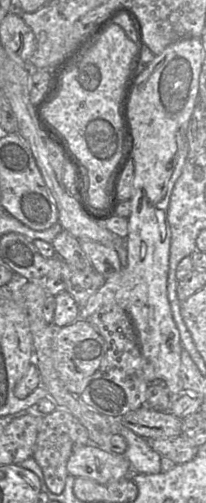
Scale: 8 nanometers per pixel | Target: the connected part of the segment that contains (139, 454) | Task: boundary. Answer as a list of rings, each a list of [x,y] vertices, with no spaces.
[[[124,425],[119,428],[117,434],[127,441],[127,449],[123,456],[129,461],[132,473],[158,474],[162,472],[161,455],[152,449],[148,440]]]

